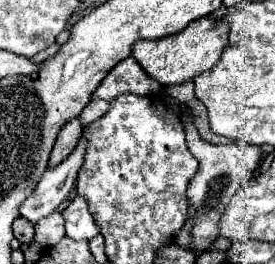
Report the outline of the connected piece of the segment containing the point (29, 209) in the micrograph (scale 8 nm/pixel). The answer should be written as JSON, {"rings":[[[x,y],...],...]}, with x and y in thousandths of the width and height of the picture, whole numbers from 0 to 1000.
{"rings":[[[291,527],[284,557],[240,610],[225,610],[196,640],[160,648],[138,708],[73,784],[80,822],[95,822],[109,845],[138,845],[138,830],[182,814],[189,799],[211,792],[225,761],[247,754],[298,625],[298,587],[305,587],[305,527]]]}

